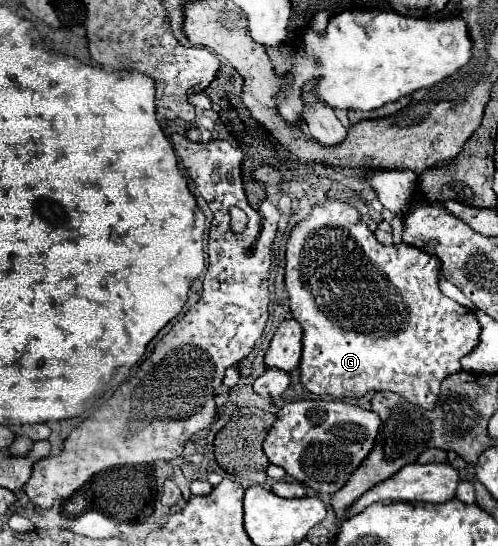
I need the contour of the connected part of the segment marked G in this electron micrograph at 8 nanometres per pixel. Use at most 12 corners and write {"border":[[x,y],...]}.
{"border":[[342,200],[286,244],[300,380],[432,410],[478,346],[440,260]]}

